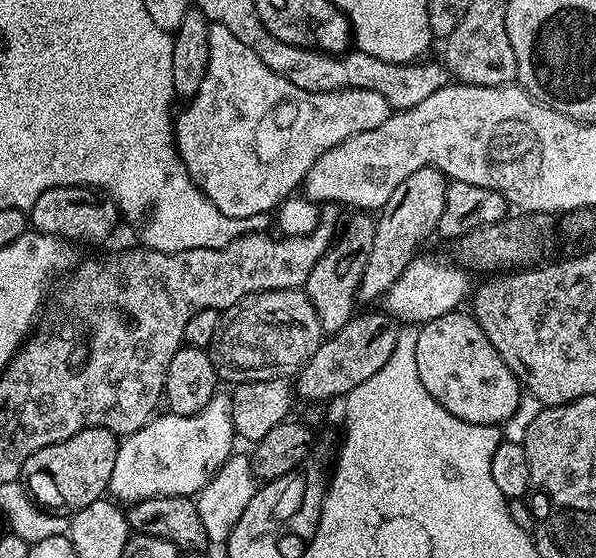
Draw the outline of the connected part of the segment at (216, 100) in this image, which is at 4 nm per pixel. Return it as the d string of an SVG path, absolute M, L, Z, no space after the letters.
M212 25L209 32L209 68L201 80L201 88L195 97L190 99L189 104L184 106L187 107L180 114L178 111L173 122L175 148L183 157L185 168L191 179L197 184L199 191L210 202L217 204L217 208L221 212L225 212L225 216L233 216L234 218L248 218L258 214L270 215L280 203L292 197L300 189L309 168L313 168L315 161L325 152L329 152L329 148L349 140L349 136L357 136L361 132L369 132L369 128L377 128L377 124L385 124L385 120L390 118L393 113L385 96L381 96L381 92L369 92L365 88L334 90L328 94L325 92L305 92L305 88L297 88L297 84L289 84L289 80L285 80L285 76L277 76L277 72L273 72L265 64L261 64L257 52L253 52L253 48L245 48L245 44L241 44L241 40L237 40L237 36L233 36L233 32L229 32L229 28L221 28L216 25Z

